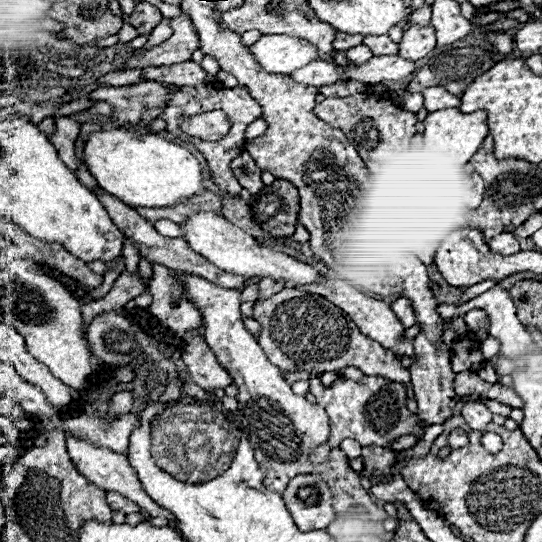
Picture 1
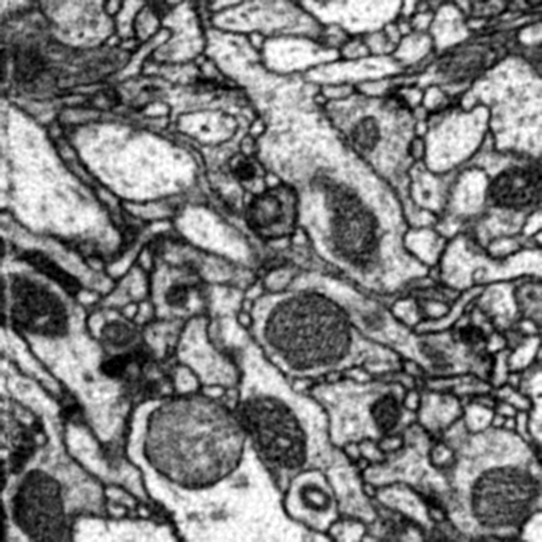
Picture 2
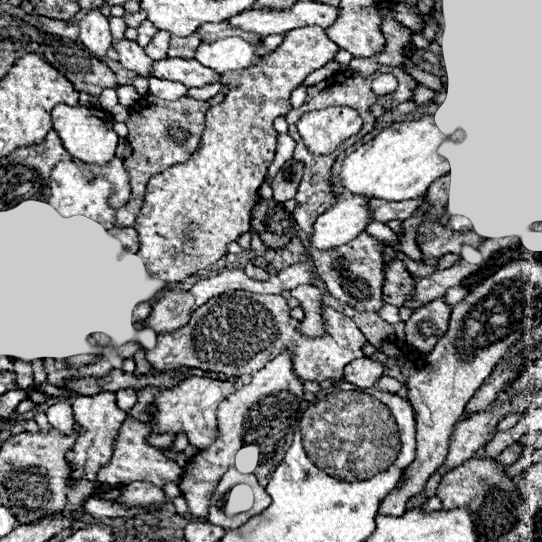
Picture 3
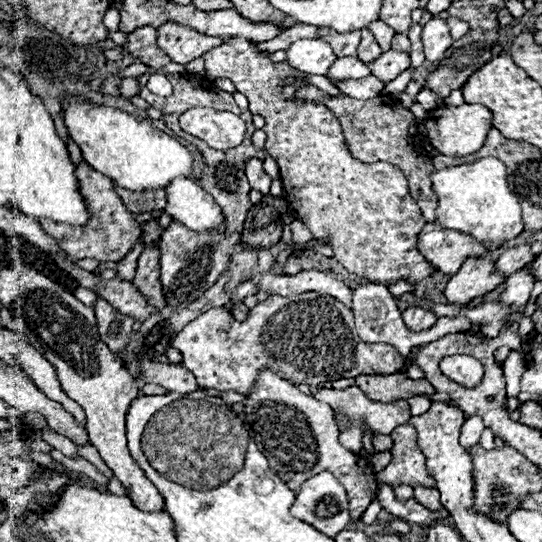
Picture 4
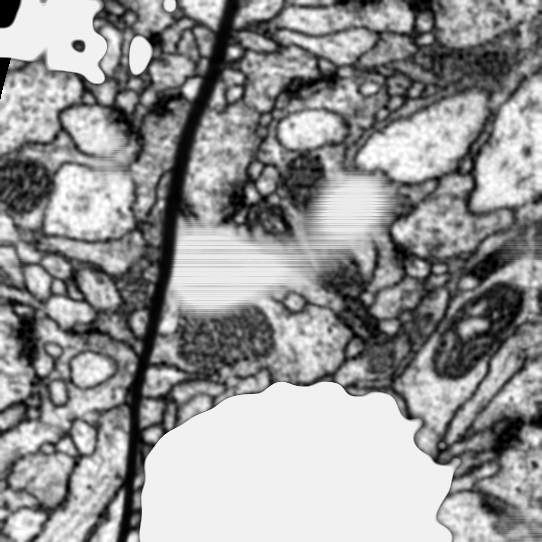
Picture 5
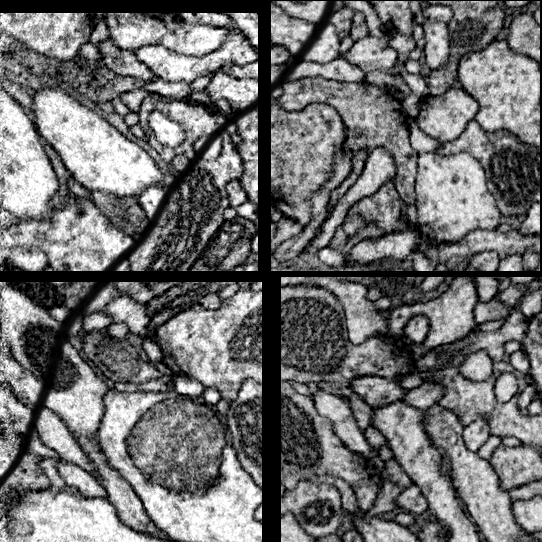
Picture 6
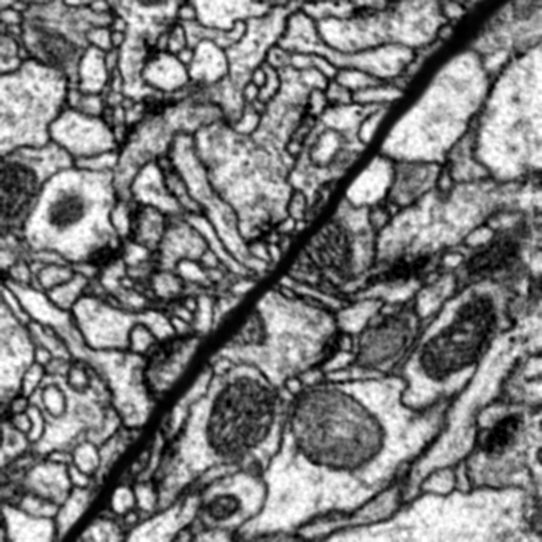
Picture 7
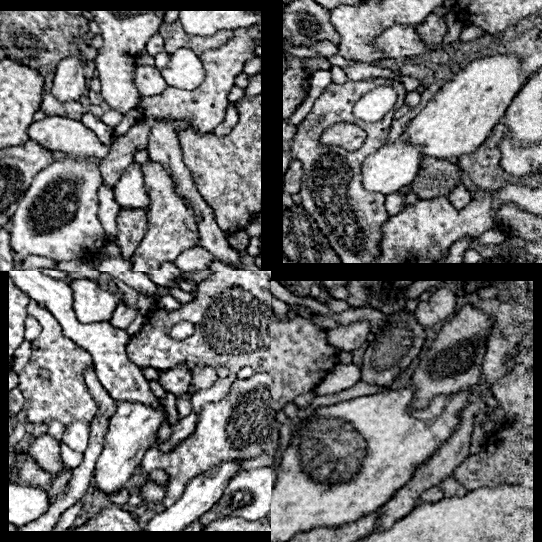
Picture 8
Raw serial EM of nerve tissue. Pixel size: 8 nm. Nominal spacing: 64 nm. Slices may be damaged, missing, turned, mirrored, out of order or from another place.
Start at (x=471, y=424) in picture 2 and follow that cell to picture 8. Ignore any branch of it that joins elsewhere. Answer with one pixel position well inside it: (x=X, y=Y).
(x=77, y=436)

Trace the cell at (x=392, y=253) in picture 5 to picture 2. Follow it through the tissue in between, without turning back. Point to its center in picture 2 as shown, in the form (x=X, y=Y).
(x=131, y=289)

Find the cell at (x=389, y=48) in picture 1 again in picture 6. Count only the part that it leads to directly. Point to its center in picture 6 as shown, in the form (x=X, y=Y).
(x=358, y=29)

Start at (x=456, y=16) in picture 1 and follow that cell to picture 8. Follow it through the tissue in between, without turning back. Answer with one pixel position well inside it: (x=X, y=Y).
(x=69, y=85)

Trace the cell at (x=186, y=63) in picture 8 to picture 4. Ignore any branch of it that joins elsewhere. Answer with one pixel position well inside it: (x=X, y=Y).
(x=312, y=57)

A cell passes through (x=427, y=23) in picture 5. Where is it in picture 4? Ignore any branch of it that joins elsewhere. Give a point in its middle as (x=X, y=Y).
(x=111, y=19)

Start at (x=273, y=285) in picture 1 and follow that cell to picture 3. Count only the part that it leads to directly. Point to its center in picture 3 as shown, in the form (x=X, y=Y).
(x=260, y=275)

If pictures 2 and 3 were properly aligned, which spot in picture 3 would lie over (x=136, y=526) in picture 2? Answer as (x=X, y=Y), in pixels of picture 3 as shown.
(x=406, y=524)

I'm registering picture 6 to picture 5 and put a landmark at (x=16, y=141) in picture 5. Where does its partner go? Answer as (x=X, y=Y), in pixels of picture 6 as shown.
(x=518, y=131)

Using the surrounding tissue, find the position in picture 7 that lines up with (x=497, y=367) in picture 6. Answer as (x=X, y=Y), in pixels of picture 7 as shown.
(x=63, y=380)

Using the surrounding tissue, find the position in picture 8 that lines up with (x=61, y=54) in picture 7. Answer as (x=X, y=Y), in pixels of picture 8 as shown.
(x=40, y=56)

